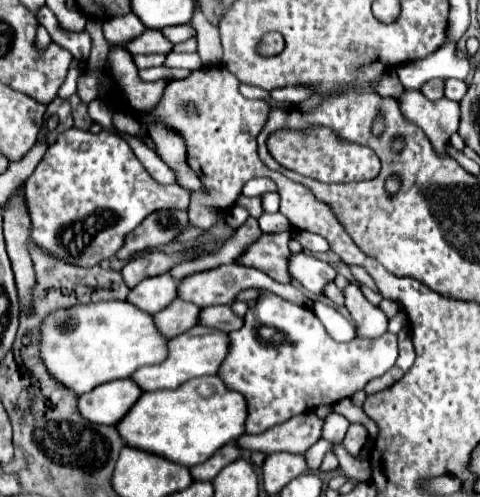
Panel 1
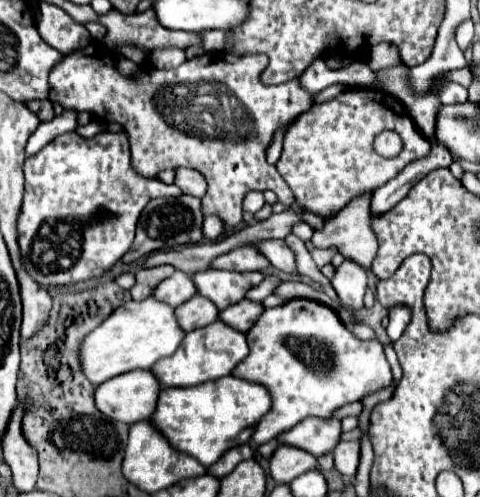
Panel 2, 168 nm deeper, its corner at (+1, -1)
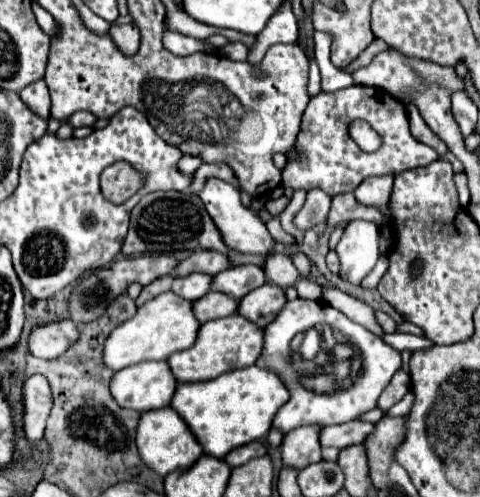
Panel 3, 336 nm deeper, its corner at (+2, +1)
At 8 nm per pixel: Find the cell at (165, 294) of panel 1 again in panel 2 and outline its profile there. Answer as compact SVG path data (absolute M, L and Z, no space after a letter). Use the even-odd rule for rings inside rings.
M175 271L169 279L163 279L163 283L159 283L159 287L155 287L155 291L151 293L153 299L169 303L171 307L181 305L193 295L195 295L195 285L183 271Z

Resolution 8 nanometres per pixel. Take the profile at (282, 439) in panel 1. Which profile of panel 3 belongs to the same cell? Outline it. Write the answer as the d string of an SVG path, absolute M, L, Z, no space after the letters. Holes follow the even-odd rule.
M360 419L342 423L342 425L330 425L322 429L322 447L346 449L350 445L362 445L372 431L374 431L374 425Z

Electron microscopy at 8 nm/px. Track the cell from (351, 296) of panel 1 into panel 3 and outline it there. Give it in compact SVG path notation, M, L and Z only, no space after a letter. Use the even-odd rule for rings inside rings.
M362 219L350 221L344 229L342 239L336 245L336 253L338 253L340 265L342 265L340 275L344 279L348 279L350 283L360 283L372 271L372 267L376 265L376 261L380 257L380 227L374 221L362 221Z

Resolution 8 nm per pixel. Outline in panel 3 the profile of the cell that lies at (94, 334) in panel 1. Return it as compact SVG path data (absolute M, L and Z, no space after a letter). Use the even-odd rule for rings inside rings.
M166 291L152 301L144 303L138 313L126 323L118 325L104 345L104 365L120 371L128 365L136 365L140 361L160 361L168 359L176 351L184 351L194 345L198 337L200 321L192 311L192 301L178 297L174 291Z

